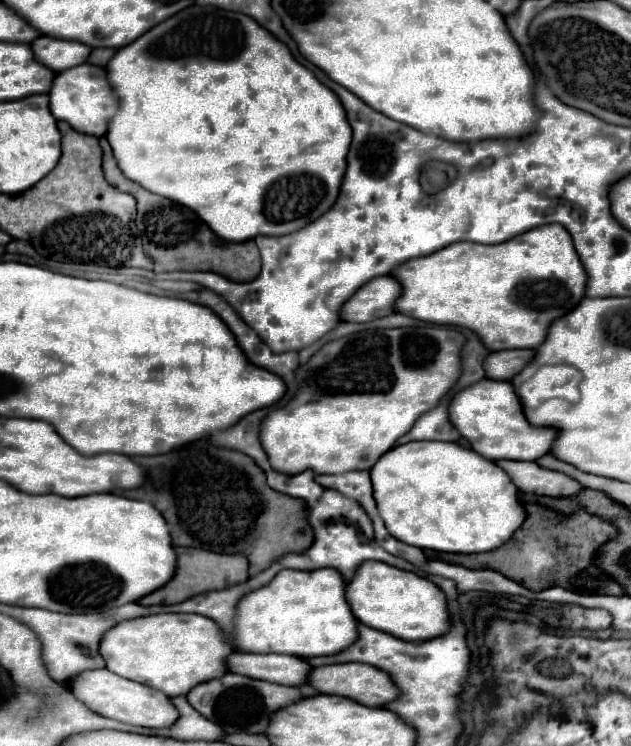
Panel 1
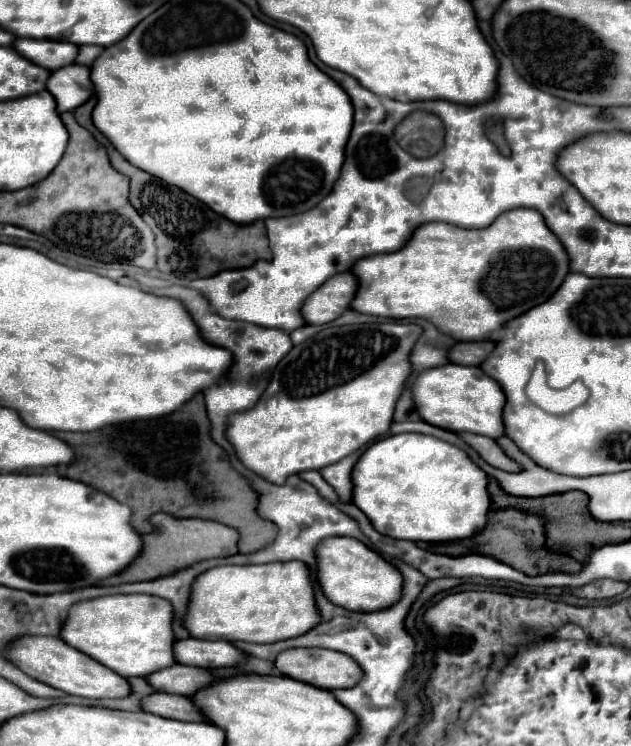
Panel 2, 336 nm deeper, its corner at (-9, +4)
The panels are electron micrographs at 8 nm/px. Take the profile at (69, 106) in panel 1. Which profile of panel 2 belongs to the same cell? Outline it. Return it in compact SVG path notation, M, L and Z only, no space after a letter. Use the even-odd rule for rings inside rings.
M67 65L51 71L47 79L47 91L57 101L57 113L73 111L93 95L93 83L89 79L89 67Z

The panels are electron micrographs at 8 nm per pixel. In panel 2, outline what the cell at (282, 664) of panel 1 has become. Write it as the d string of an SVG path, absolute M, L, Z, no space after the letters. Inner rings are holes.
M179 639L175 641L175 661L181 665L199 665L203 669L233 667L245 659L245 653L227 641Z

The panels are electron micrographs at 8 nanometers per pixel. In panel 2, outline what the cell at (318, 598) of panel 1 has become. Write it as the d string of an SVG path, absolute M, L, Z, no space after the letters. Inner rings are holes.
M301 561L263 565L219 565L197 575L183 625L191 637L277 643L307 633L319 621L309 571Z

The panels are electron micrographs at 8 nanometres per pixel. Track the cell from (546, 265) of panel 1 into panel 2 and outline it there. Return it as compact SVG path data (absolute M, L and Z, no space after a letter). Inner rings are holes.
M513 209L499 215L491 227L459 229L447 223L429 223L415 229L411 241L395 253L363 257L351 267L359 281L351 309L365 315L389 319L421 317L433 323L441 333L455 341L499 341L503 325L527 309L547 301L569 273L569 257L559 239L547 229L543 217L535 209Z

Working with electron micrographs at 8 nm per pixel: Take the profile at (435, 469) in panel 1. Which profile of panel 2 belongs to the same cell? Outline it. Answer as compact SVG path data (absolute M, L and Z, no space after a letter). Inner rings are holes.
M399 433L369 445L351 473L353 503L369 517L381 535L409 541L455 541L481 531L487 523L487 475L455 445L421 433Z

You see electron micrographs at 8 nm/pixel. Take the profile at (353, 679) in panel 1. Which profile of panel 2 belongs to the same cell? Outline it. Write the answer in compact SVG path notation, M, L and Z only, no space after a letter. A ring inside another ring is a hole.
M287 649L277 655L275 667L291 679L297 679L321 689L347 689L359 683L359 679L363 677L361 667L349 655L331 651L331 649Z

